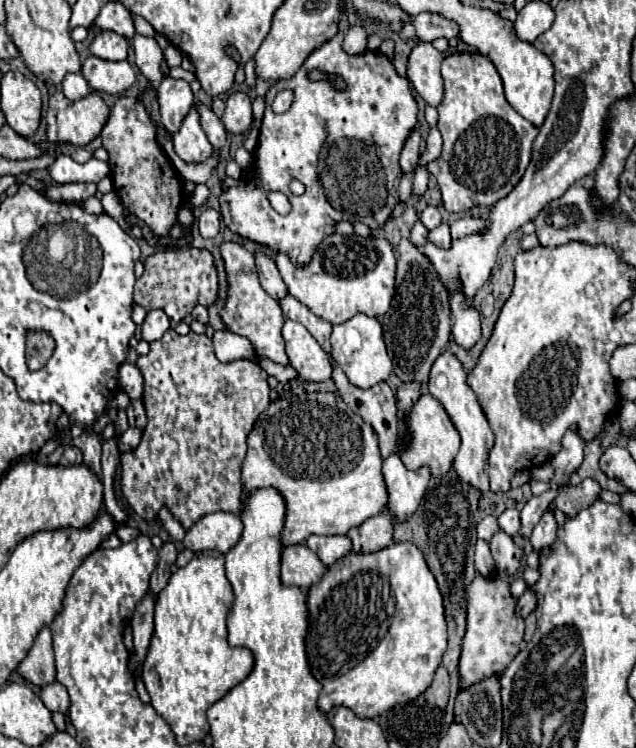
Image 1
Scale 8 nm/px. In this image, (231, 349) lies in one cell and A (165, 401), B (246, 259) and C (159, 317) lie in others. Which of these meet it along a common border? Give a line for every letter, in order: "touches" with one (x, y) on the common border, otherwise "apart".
A: touches (226, 362)
B: touches (246, 338)
C: apart

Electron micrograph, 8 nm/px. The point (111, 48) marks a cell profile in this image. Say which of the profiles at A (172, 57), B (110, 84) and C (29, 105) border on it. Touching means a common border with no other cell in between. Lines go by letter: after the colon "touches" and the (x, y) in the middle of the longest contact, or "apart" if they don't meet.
A: apart
B: touches (108, 60)
C: apart

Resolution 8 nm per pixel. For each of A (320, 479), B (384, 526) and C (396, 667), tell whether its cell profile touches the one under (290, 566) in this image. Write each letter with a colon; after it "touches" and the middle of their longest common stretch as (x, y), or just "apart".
A: touches (295, 544)
B: apart
C: touches (319, 580)

